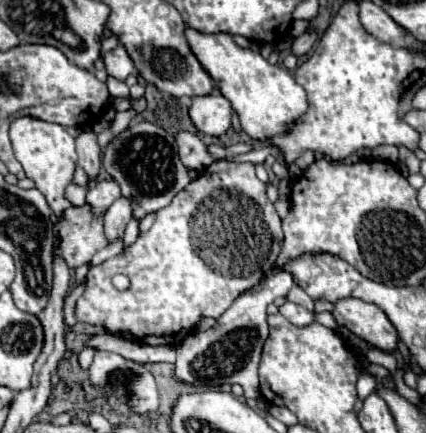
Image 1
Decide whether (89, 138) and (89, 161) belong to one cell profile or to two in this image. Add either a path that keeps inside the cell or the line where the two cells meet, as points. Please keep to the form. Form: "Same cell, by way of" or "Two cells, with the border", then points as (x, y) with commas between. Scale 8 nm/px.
Same cell, by way of (89, 150)

